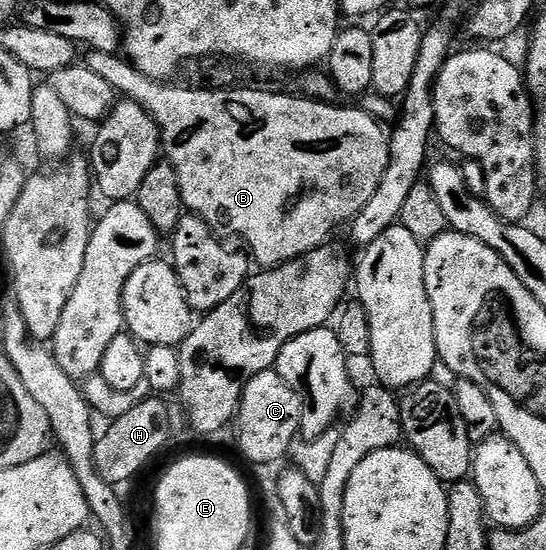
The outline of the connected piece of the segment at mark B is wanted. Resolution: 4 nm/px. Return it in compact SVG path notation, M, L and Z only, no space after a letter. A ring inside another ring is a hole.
M94 50L87 52L88 59L86 65L98 77L106 77L106 85L110 85L116 91L117 96L125 100L132 100L141 106L142 109L157 123L162 141L162 155L167 162L174 165L174 173L178 173L178 185L180 186L180 196L185 208L193 216L199 217L213 228L225 227L228 231L233 231L236 235L244 238L247 254L253 260L256 259L264 269L280 267L291 259L299 259L301 255L310 253L318 247L325 246L332 235L335 227L347 224L356 218L356 215L374 197L378 185L388 168L388 145L389 136L384 135L381 120L373 115L367 115L359 106L340 107L336 103L321 103L319 99L310 99L296 95L275 95L272 91L236 91L237 89L200 89L195 91L192 87L172 87L171 82L151 79L143 75L133 63L119 54L98 53Z

